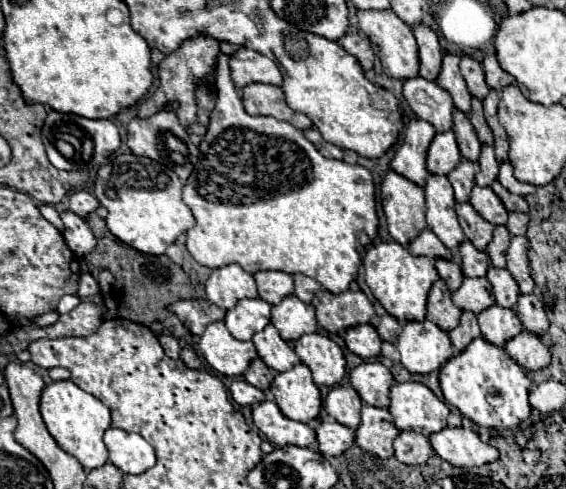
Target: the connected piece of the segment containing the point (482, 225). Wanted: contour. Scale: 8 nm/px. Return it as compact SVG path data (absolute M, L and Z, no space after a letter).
M464 202L464 204L456 204L456 214L458 214L458 220L460 220L460 226L466 234L466 238L480 250L486 250L488 242L492 240L492 230L494 230L494 224L486 222L476 210L474 206L470 206L470 202Z

